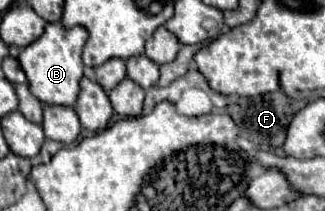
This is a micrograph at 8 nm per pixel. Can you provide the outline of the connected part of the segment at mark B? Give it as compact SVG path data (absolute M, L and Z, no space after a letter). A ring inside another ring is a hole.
M48 23L44 35L36 39L32 45L24 47L18 61L28 77L28 87L34 97L48 105L64 105L72 107L78 99L78 81L82 79L82 47L88 39L88 31L84 27L64 29L62 23Z

